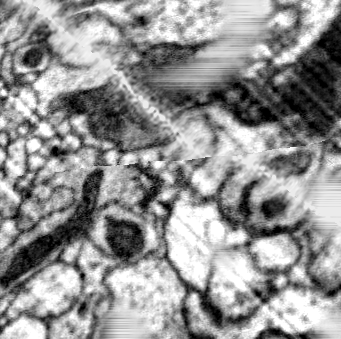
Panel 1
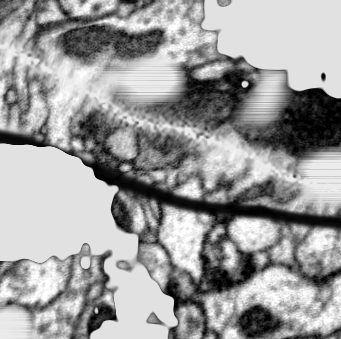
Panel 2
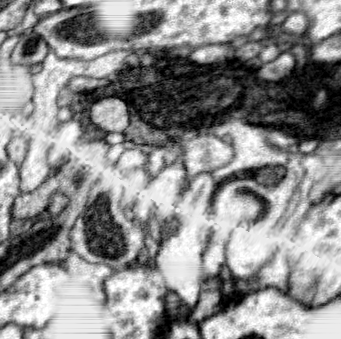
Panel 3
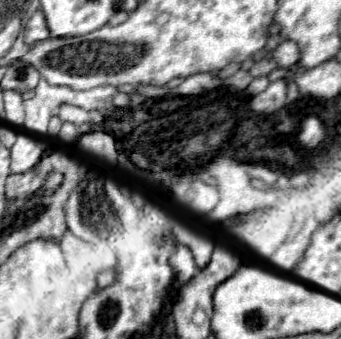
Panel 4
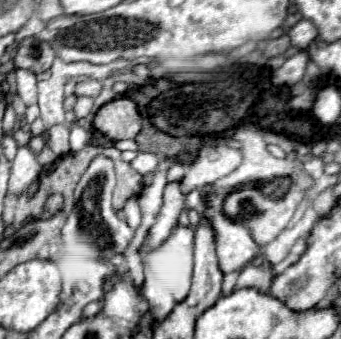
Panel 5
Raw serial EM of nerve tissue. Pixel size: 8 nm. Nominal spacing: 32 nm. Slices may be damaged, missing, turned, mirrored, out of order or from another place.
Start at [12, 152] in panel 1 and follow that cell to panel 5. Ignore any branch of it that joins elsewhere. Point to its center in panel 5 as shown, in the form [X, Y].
[25, 170]

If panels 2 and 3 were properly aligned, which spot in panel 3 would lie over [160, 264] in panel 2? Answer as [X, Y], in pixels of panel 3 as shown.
[157, 286]

